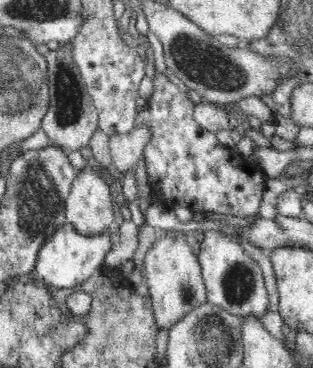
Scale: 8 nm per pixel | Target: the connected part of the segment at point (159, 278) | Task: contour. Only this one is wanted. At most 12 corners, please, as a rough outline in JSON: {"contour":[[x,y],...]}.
{"contour":[[160,231],[143,278],[158,327],[207,302],[189,235]]}

